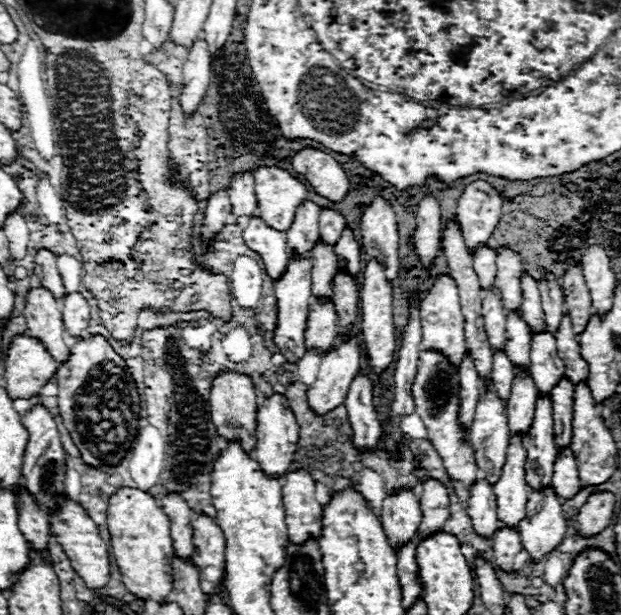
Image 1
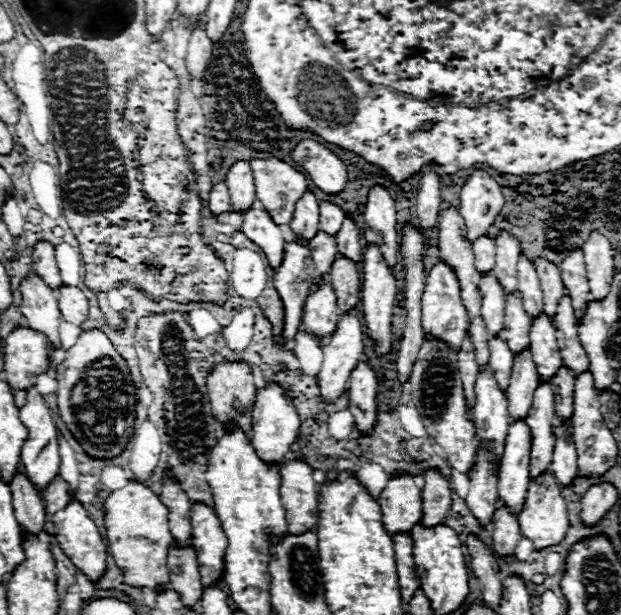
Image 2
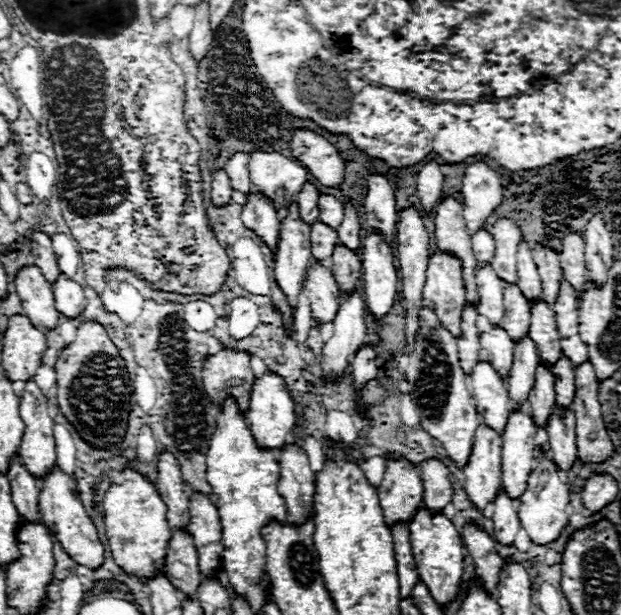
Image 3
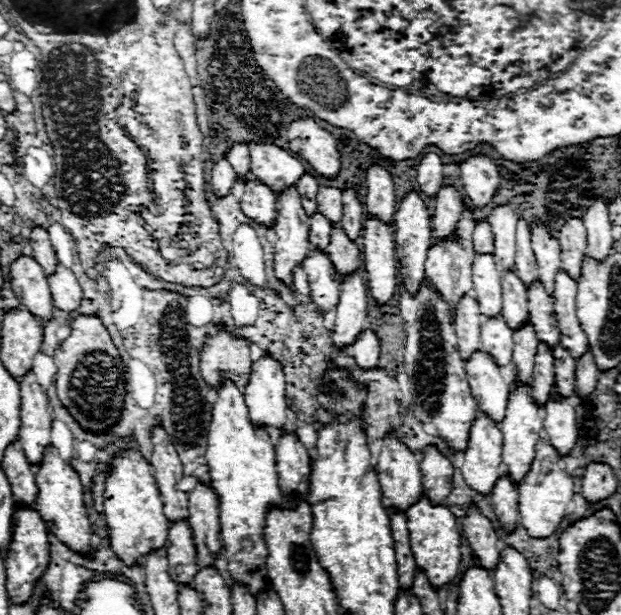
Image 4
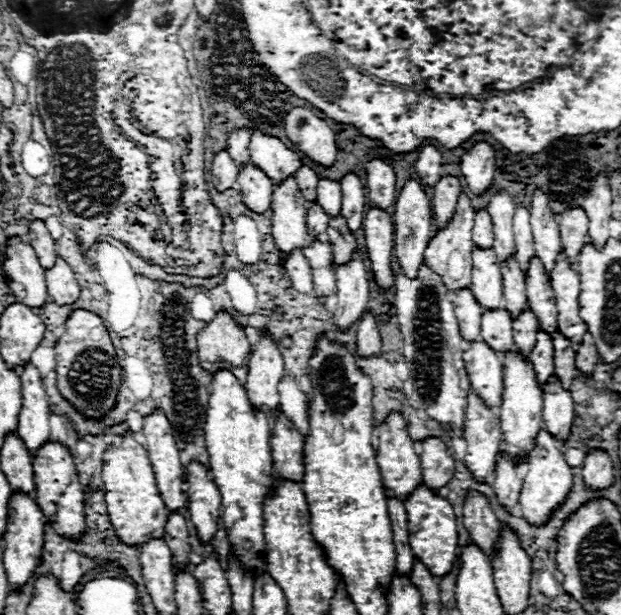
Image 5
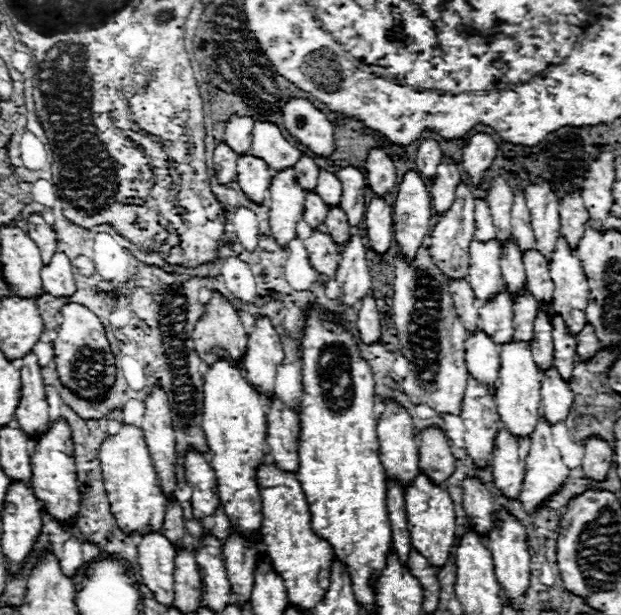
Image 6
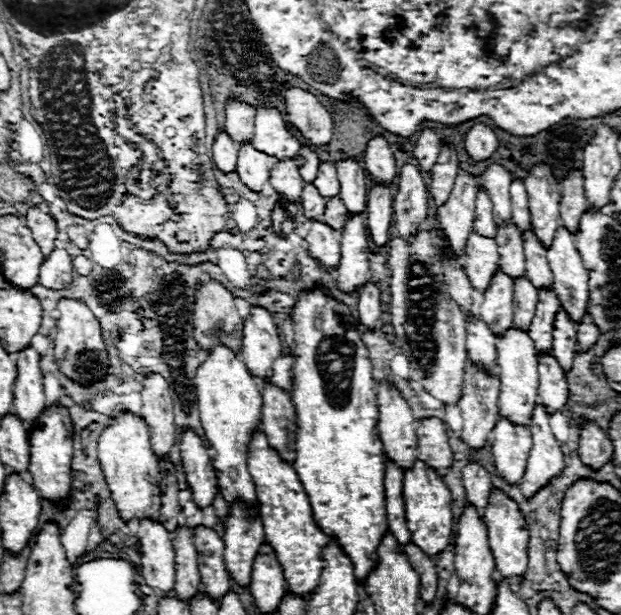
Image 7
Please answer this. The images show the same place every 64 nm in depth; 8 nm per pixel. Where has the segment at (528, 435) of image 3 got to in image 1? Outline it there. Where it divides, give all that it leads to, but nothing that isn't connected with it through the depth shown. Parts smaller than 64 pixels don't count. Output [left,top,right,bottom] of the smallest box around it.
[494,436,528,528]

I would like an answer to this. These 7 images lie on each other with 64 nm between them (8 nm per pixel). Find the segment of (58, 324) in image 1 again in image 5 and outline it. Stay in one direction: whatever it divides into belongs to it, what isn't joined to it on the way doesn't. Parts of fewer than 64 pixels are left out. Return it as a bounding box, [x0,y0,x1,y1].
[2,238,50,310]

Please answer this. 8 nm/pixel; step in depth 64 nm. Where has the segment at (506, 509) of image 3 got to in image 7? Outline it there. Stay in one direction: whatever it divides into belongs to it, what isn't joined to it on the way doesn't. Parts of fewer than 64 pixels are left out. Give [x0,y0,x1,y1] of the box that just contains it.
[492,420,532,486]

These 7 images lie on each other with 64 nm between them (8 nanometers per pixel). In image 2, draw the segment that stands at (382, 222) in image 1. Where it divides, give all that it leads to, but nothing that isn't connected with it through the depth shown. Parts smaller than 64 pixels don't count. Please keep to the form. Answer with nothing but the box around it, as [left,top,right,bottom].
[364,186,398,270]

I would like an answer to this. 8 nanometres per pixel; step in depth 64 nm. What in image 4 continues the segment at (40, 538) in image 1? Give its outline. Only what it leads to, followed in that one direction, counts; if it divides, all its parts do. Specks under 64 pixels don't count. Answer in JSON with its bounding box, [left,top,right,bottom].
[2,444,38,508]

